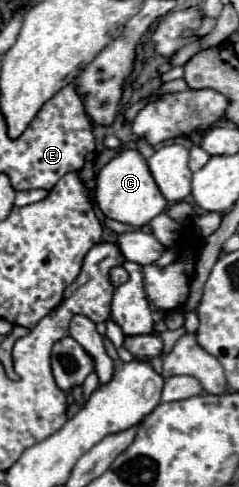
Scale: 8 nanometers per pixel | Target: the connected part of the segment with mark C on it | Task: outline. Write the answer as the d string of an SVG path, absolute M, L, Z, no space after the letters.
M122 149L110 163L100 169L96 179L96 203L106 217L134 227L146 225L168 207L168 201L162 197L146 159L134 149Z

